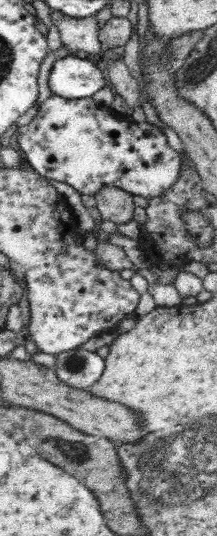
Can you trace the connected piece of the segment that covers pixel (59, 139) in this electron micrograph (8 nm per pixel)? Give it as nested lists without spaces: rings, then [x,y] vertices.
[[[51,95],[41,105],[38,113],[34,115],[34,119],[28,123],[27,127],[21,132],[17,141],[20,149],[25,153],[25,160],[33,167],[41,176],[45,178],[54,179],[56,181],[62,181],[72,185],[81,195],[96,195],[104,185],[111,185],[111,187],[118,187],[124,191],[134,195],[141,195],[146,199],[152,199],[162,195],[166,189],[172,187],[178,178],[180,177],[181,170],[183,169],[183,161],[181,155],[178,154],[168,143],[164,133],[159,131],[158,128],[146,123],[136,123],[136,121],[130,121],[130,119],[116,119],[114,115],[110,115],[108,109],[100,107],[100,104],[96,103],[92,97],[84,98],[82,100],[69,100],[64,97],[58,97]]]

